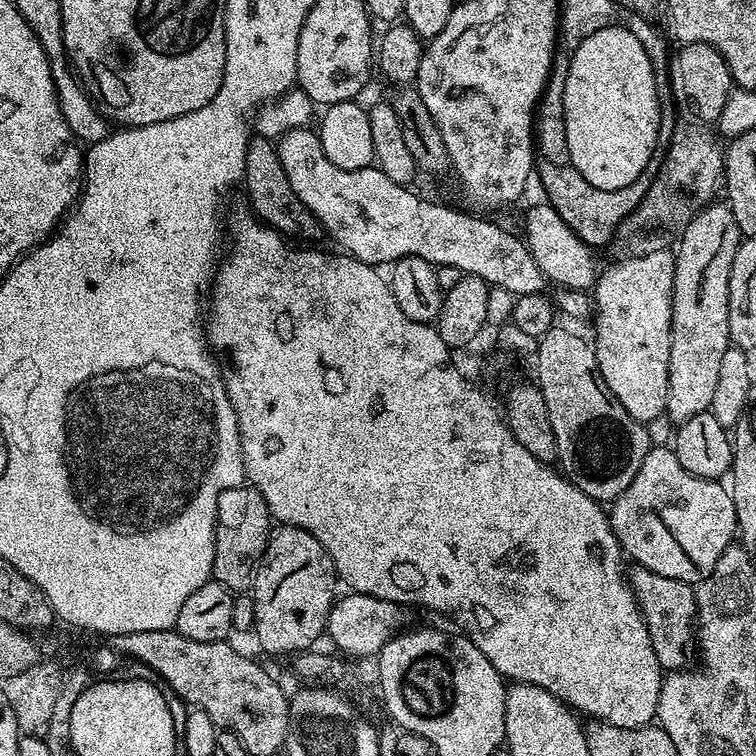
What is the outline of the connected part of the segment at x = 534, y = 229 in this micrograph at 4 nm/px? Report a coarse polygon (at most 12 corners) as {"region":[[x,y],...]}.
{"region":[[547,202],[524,216],[523,239],[545,281],[597,283],[593,249]]}

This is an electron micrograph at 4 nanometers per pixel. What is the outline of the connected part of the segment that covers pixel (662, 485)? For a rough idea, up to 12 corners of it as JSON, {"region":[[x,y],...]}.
{"region":[[649,447],[614,502],[621,549],[703,580],[738,532],[731,491]]}

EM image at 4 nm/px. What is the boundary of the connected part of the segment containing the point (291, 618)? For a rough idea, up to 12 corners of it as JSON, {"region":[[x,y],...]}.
{"region":[[273,527],[250,585],[257,642],[309,651],[338,599],[314,534]]}

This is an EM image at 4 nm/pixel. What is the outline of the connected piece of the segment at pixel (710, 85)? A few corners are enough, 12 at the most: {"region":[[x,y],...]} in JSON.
{"region":[[677,47],[668,69],[681,120],[715,125],[734,91],[718,50]]}

